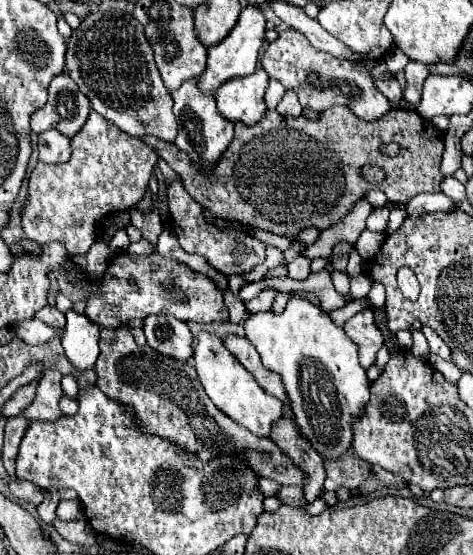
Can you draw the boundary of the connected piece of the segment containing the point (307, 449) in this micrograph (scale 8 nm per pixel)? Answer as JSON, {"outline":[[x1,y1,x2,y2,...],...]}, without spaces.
{"outline":[[290,415,280,417,280,421,272,425,270,439,280,449,284,449,284,453,288,453,300,469,304,469,310,475,310,481,302,489,304,489,304,497,312,503,322,493,324,479,326,479,322,457,316,453,316,449,312,449,312,445,308,445,308,441,304,441,304,437,300,437,300,433,296,433,296,425,292,425]]}

